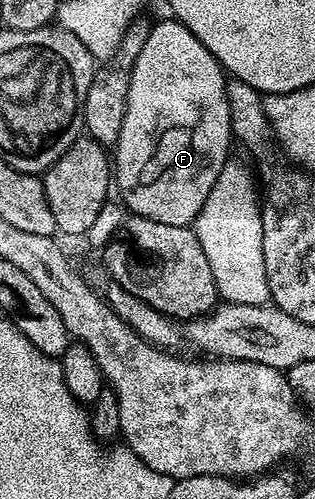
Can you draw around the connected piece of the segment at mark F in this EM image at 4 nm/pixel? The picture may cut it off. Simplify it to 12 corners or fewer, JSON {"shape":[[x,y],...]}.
{"shape":[[174,17],[131,70],[113,183],[191,227],[233,148],[222,65]]}

